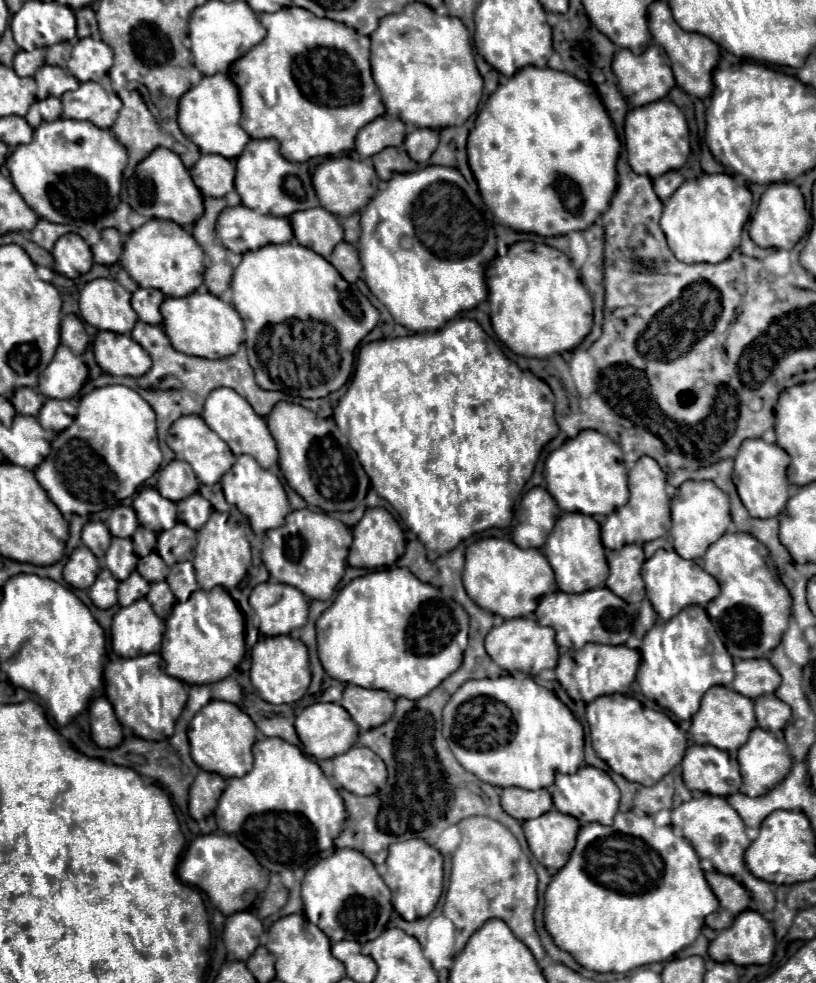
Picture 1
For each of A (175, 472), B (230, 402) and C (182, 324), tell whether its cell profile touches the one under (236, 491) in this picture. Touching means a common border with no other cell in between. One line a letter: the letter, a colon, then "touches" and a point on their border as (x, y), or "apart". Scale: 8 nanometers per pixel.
A: apart
B: touches (255, 461)
C: apart

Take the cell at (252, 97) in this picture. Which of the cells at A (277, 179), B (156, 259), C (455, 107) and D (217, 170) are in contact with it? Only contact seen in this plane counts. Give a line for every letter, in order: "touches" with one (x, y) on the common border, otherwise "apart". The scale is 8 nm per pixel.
A: touches (279, 149)
B: apart
C: touches (373, 78)
D: apart

